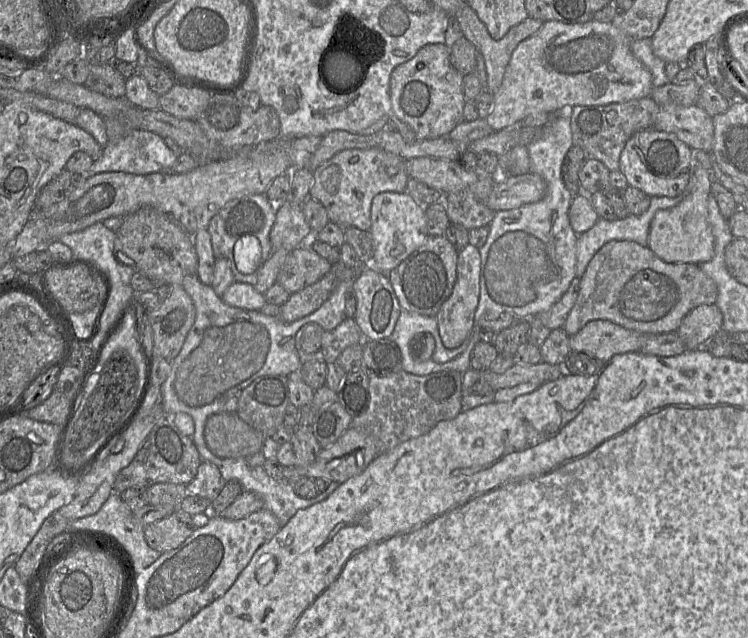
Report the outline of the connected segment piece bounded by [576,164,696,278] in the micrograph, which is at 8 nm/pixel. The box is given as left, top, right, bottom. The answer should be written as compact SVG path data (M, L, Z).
M694 164L692 174L689 178L686 189L682 194L677 197L667 197L667 196L652 196L650 200L650 206L646 212L641 215L630 214L624 219L615 219L612 221L599 218L595 225L588 231L578 235L577 242L577 264L576 264L576 277L581 278L586 271L586 268L597 253L597 251L607 242L612 240L627 240L634 241L642 246L648 246L649 230L651 221L656 213L660 209L667 209L676 206L685 197L691 194L696 185L696 177L694 175Z

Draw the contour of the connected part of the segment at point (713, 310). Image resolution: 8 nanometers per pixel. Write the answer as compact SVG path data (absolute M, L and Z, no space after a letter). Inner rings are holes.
M703 304L692 309L675 331L687 350L702 348L714 335L723 331L723 315L717 305Z

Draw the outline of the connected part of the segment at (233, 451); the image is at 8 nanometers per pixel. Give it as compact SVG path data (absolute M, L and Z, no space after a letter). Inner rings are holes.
M237 413L211 415L205 424L208 449L219 458L247 458L260 452L264 435L245 423Z

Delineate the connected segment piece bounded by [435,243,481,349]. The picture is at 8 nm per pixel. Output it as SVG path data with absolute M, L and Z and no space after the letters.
M470 243L458 253L457 279L449 298L442 304L435 318L443 345L447 349L459 347L464 340L472 335L474 315L480 295L480 252Z

